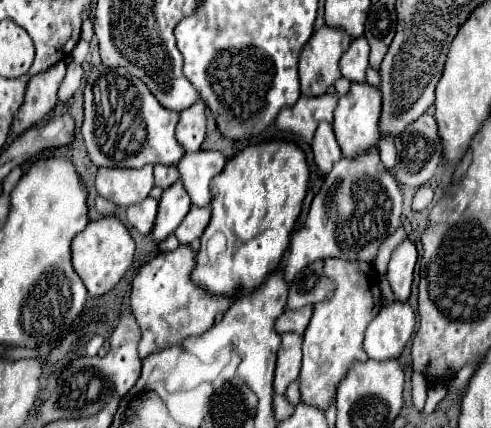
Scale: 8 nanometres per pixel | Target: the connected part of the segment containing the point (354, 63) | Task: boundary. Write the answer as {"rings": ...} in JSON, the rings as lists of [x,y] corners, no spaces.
{"rings":[[[364,37],[352,39],[350,49],[340,59],[342,77],[346,77],[348,81],[366,81],[368,53],[370,53],[370,47]]]}

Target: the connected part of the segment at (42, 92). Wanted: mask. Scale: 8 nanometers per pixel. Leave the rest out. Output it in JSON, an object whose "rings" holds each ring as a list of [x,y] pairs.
{"rings":[[[60,61],[56,63],[56,67],[42,71],[40,75],[36,75],[36,79],[32,79],[32,83],[28,83],[24,103],[20,105],[20,111],[16,113],[16,119],[12,121],[12,127],[10,127],[12,135],[18,137],[26,129],[42,121],[56,107],[56,101],[58,101],[56,93],[64,75],[66,75],[66,63]]]}

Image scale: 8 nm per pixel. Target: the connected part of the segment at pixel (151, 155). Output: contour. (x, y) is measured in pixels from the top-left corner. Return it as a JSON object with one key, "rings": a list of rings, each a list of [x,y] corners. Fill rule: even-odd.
{"rings":[[[98,65],[90,71],[84,87],[82,137],[88,157],[96,167],[142,167],[146,163],[176,165],[184,149],[174,137],[178,113],[168,111],[140,79],[126,69]]]}

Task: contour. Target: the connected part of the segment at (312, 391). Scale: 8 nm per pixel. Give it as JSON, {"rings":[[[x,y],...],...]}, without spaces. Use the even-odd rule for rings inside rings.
{"rings":[[[328,259],[326,275],[336,281],[336,291],[330,299],[314,305],[314,315],[304,333],[304,361],[300,371],[300,393],[306,405],[328,409],[336,397],[336,387],[346,371],[356,361],[366,361],[368,355],[362,347],[368,323],[382,309],[378,273],[368,263],[348,263],[344,259]],[[376,281],[376,283],[374,283]]]}

